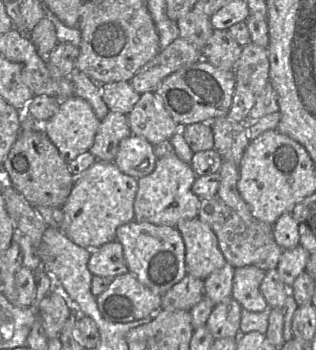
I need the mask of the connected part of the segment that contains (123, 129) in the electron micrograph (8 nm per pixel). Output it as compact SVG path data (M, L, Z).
M109 111L99 123L90 152L98 161L114 162L121 140L131 134L127 115Z

